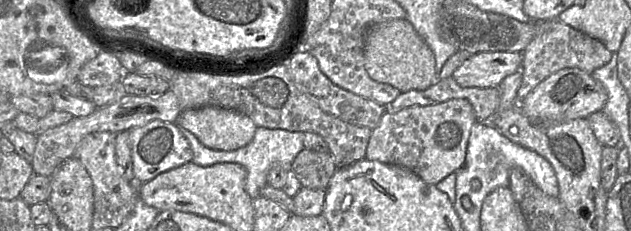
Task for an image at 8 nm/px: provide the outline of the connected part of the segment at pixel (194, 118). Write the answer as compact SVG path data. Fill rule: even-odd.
M216 106L183 110L175 124L193 133L204 146L220 151L234 151L246 146L257 128L245 114Z

